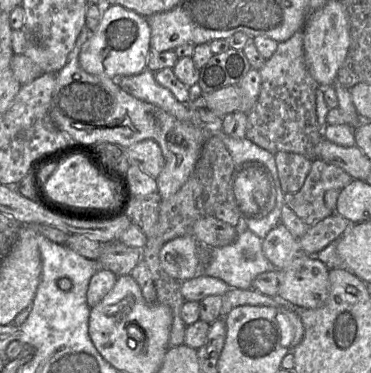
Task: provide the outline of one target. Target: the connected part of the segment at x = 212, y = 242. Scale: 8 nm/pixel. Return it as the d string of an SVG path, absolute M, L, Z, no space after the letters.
M203 216L192 228L192 235L201 244L209 247L221 247L233 243L237 238L236 226L216 219L214 216Z

